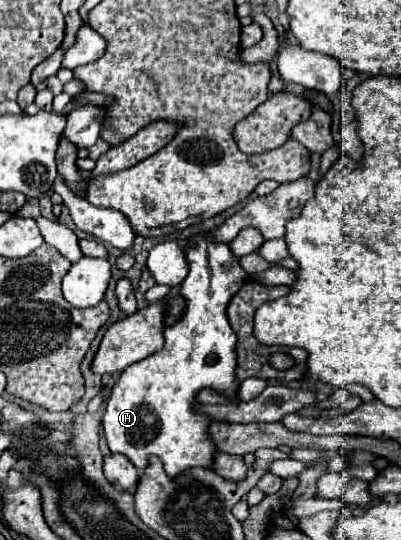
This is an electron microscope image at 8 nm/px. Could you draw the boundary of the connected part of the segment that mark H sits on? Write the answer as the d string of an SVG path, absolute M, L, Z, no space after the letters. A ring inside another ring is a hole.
M201 235L191 237L187 261L189 275L181 283L181 295L187 299L183 319L165 329L165 347L159 353L129 365L121 373L111 389L103 417L103 431L111 453L129 457L141 471L147 469L149 457L155 455L163 461L169 477L179 477L193 467L213 467L217 447L209 433L209 421L215 419L197 411L199 391L211 389L229 403L239 403L239 383L235 377L237 337L227 321L227 303L248 279L248 274L229 251L229 245L207 243Z

